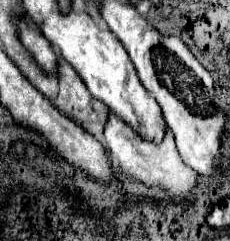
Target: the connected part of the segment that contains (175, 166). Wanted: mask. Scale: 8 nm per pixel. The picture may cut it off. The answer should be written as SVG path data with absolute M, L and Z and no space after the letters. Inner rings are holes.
M108 111L108 119L104 125L104 145L112 157L112 163L118 165L122 169L122 173L136 177L138 181L142 181L148 187L158 185L158 187L170 189L172 193L188 193L196 185L198 175L188 165L184 165L182 157L176 151L174 135L168 127L166 127L164 139L160 143L156 143L156 141L140 137L136 133L136 129L132 129L126 121L122 121L114 111Z

